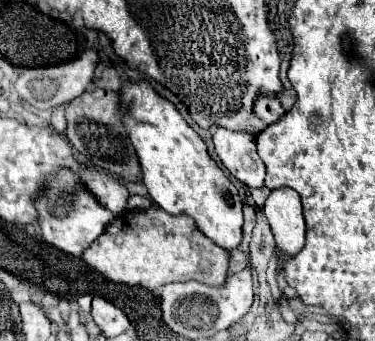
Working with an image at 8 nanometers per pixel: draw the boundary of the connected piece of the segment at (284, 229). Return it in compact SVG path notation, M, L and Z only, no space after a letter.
M288 187L274 189L264 203L264 215L270 223L278 257L282 257L278 259L278 273L280 273L284 261L300 253L304 245L306 225L298 193Z

